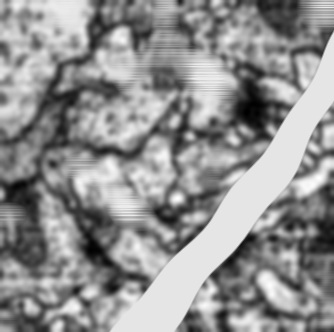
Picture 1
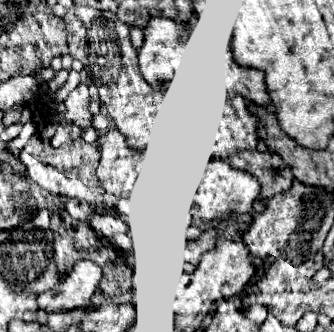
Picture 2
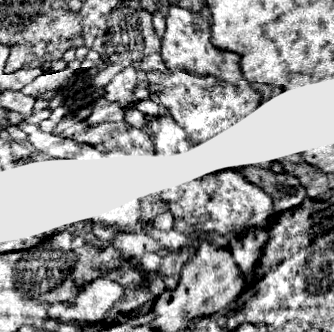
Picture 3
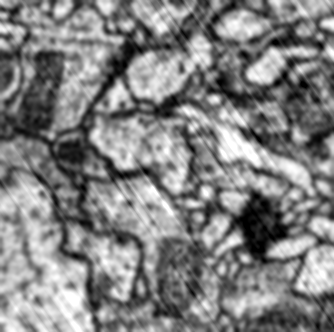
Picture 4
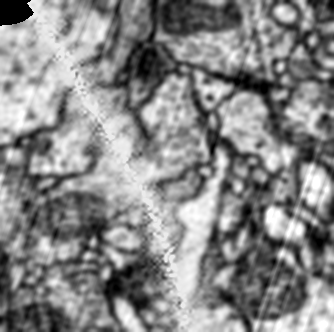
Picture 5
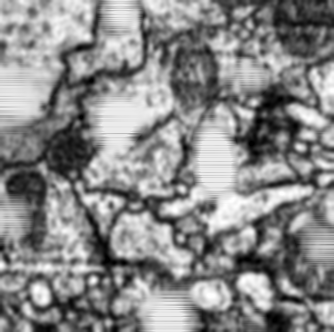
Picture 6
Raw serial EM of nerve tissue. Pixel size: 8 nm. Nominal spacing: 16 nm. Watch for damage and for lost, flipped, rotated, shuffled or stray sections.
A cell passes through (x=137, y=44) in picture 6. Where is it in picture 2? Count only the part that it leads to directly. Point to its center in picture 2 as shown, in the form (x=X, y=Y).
(x=168, y=57)

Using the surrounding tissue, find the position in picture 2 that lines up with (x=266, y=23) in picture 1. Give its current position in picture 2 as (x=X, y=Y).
(x=20, y=23)

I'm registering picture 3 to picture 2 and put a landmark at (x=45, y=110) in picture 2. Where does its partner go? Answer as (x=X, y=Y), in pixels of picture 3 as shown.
(x=80, y=95)

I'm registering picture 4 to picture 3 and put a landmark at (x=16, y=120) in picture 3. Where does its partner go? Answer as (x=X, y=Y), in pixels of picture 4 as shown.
(x=325, y=204)

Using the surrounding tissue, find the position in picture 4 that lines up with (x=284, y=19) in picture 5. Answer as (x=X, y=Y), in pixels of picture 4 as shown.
(x=67, y=11)

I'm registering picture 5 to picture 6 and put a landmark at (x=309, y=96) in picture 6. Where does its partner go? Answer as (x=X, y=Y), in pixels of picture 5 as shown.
(x=110, y=326)

